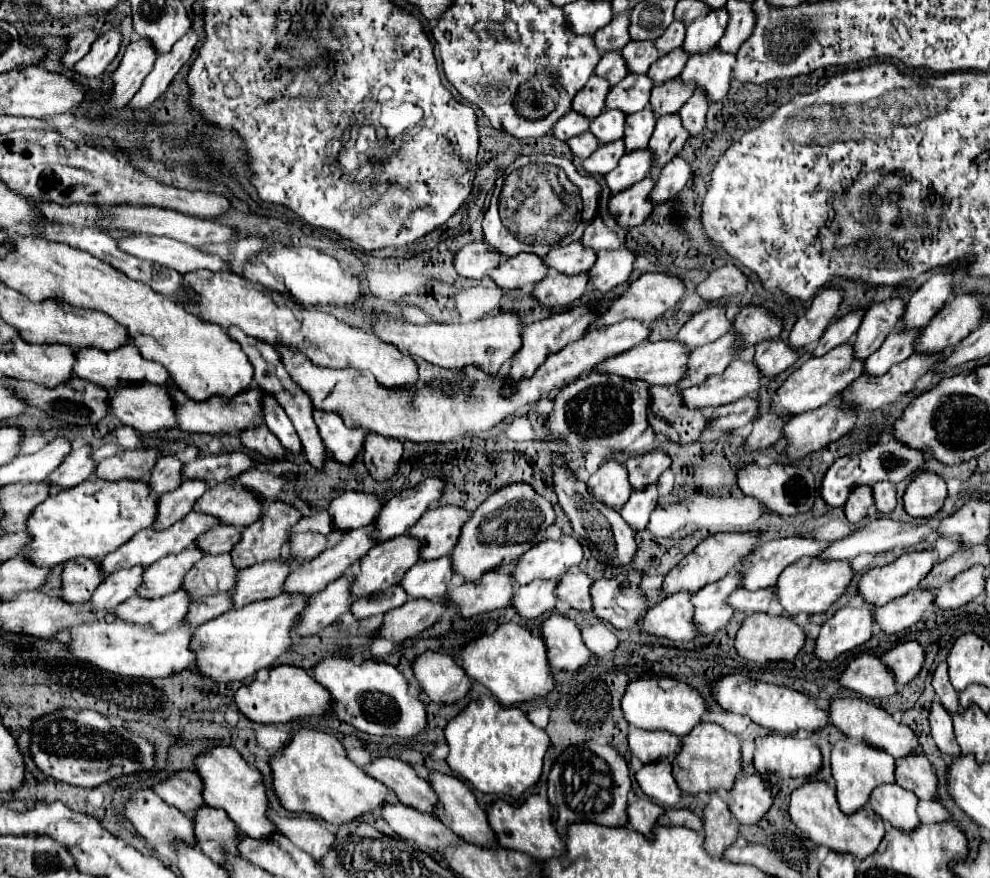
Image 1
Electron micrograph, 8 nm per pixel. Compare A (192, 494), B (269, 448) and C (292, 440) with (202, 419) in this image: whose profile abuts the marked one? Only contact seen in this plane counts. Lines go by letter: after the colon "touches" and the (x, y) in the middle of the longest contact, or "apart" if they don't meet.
A: apart
B: touches (250, 427)
C: touches (262, 407)

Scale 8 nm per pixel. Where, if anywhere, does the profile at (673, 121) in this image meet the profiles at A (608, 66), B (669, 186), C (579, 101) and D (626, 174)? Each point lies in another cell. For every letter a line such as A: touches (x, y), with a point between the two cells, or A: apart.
A: apart
B: touches (665, 164)
C: apart
D: touches (652, 158)

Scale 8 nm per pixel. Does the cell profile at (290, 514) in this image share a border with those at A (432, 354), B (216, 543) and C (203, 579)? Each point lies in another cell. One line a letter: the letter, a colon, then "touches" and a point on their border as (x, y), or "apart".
A: apart
B: touches (238, 540)
C: touches (232, 562)

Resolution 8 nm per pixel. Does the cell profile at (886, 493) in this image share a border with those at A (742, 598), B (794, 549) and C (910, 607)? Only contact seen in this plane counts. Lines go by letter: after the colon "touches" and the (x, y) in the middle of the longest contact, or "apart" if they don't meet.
A: apart
B: apart
C: apart

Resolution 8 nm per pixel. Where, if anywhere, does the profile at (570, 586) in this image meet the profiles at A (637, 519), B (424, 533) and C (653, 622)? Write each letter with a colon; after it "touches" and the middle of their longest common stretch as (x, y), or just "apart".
A: apart
B: apart
C: apart

